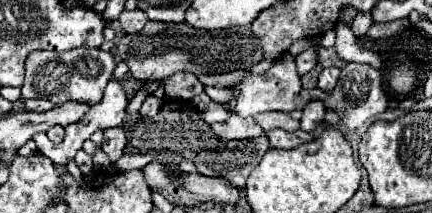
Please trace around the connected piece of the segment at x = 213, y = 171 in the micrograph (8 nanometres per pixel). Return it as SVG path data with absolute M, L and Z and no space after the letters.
M267 134L251 140L229 140L215 148L201 150L193 162L205 176L221 176L233 182L237 188L245 188L249 172L261 162L267 148Z

